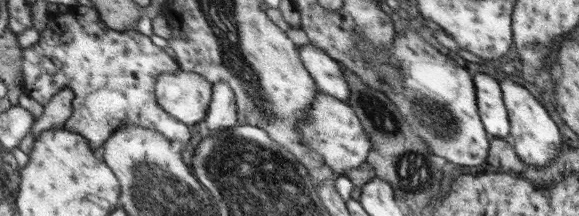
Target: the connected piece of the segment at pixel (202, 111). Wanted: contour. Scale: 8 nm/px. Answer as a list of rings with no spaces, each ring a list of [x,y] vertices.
[[[179,69],[158,77],[158,101],[163,109],[191,127],[206,119],[214,99],[213,83],[197,72]]]

